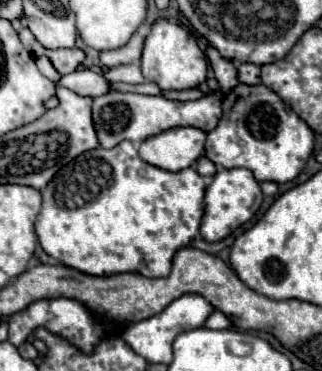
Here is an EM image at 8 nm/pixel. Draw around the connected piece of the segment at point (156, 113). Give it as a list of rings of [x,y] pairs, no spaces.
[[[215,90],[205,94],[199,100],[189,102],[175,102],[165,100],[163,96],[145,96],[145,94],[133,94],[133,92],[107,92],[93,102],[93,122],[95,132],[103,148],[113,148],[123,140],[131,140],[133,144],[139,144],[151,136],[157,136],[169,128],[177,126],[195,126],[203,132],[209,132],[215,128],[221,112],[221,100],[223,92]]]

